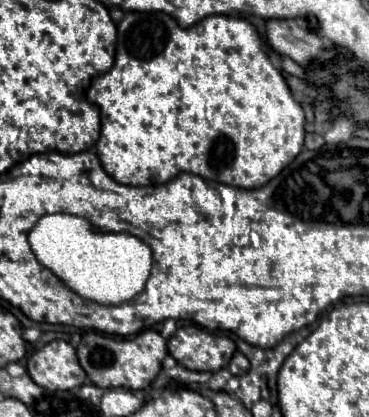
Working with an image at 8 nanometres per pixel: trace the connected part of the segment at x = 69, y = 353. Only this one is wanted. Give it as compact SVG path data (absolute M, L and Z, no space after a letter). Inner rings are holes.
M56 339L28 359L28 375L48 391L66 391L86 383L86 373L78 363L70 343Z

